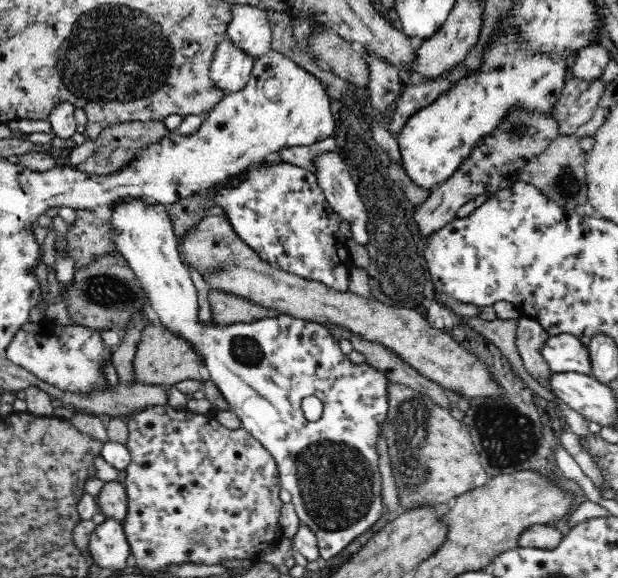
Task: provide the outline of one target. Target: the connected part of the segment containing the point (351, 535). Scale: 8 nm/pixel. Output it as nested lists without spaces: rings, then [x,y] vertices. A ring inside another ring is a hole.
[[[138,197],[123,198],[122,201],[115,201],[111,204],[114,204],[112,206],[113,216],[110,219],[111,240],[116,244],[116,250],[123,255],[128,265],[135,271],[135,277],[137,277],[139,285],[145,291],[147,301],[149,301],[149,304],[151,304],[153,310],[157,313],[161,324],[191,343],[197,360],[202,360],[206,378],[213,381],[219,387],[223,398],[229,404],[230,410],[235,412],[237,417],[241,419],[244,430],[249,432],[251,437],[259,441],[263,445],[263,448],[275,459],[279,472],[280,488],[287,490],[291,494],[292,503],[300,522],[306,524],[316,535],[317,543],[319,543],[320,557],[327,561],[329,558],[337,556],[343,548],[351,544],[356,538],[363,535],[365,530],[375,524],[379,520],[379,516],[381,516],[381,510],[383,510],[383,497],[381,495],[382,476],[379,472],[376,444],[378,437],[383,435],[383,422],[386,422],[388,418],[388,378],[380,370],[369,366],[367,363],[351,363],[349,355],[341,351],[339,340],[330,334],[329,329],[323,324],[295,318],[291,315],[284,315],[283,313],[273,318],[263,317],[258,321],[248,323],[221,325],[212,321],[209,324],[202,324],[198,317],[197,289],[193,284],[191,274],[182,261],[182,255],[178,251],[177,235],[175,235],[175,229],[173,229],[173,223],[171,223],[171,217],[169,217],[166,206],[157,201],[152,202]],[[305,396],[317,396],[323,403],[323,415],[317,422],[309,422],[309,420],[305,419],[301,408],[301,400]]]

